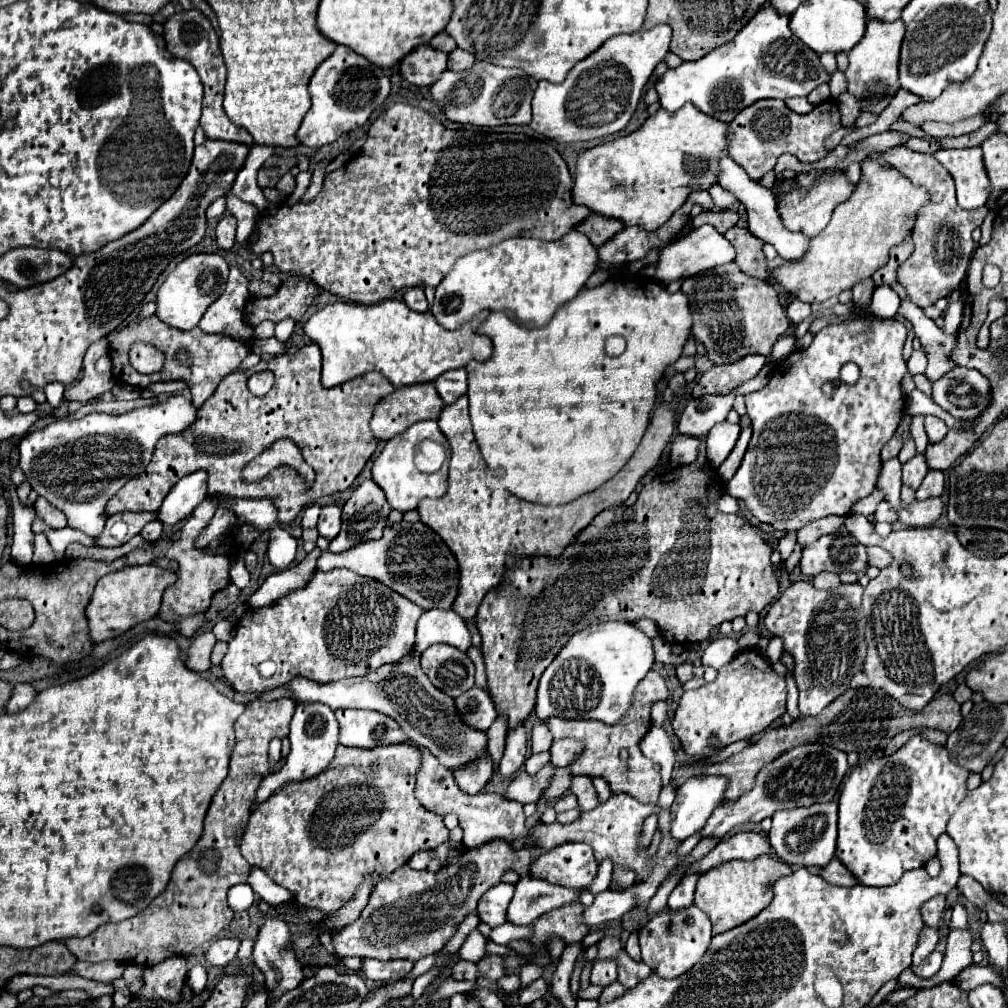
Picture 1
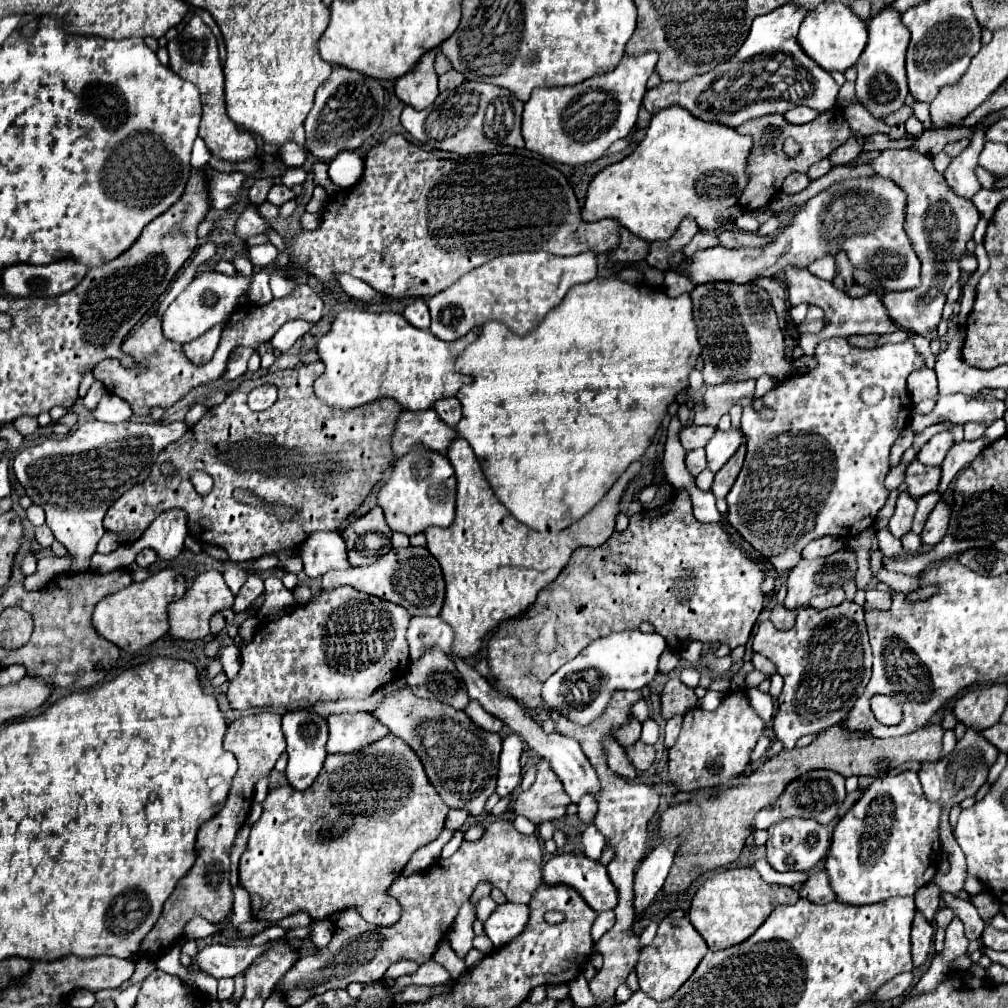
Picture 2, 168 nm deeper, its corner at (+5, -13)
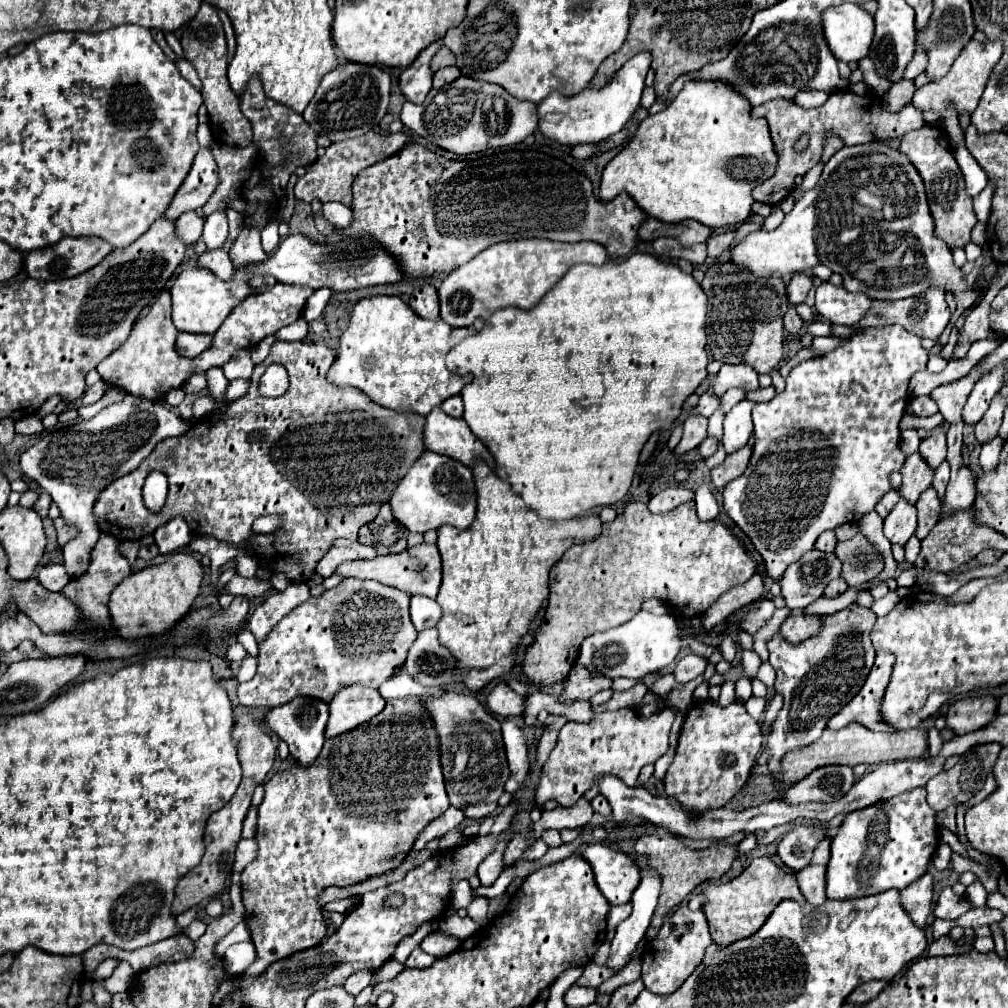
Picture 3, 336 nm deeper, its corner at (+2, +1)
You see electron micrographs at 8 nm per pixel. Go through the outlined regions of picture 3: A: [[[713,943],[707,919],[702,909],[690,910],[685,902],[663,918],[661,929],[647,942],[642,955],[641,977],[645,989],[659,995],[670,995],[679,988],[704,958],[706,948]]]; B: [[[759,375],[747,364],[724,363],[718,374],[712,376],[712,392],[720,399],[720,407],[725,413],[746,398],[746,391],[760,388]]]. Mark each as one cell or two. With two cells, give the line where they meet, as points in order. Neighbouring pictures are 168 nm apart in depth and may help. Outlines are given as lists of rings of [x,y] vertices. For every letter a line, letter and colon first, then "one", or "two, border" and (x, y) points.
A: one
B: two, border (745, 391), (738, 387), (732, 387), (721, 399)

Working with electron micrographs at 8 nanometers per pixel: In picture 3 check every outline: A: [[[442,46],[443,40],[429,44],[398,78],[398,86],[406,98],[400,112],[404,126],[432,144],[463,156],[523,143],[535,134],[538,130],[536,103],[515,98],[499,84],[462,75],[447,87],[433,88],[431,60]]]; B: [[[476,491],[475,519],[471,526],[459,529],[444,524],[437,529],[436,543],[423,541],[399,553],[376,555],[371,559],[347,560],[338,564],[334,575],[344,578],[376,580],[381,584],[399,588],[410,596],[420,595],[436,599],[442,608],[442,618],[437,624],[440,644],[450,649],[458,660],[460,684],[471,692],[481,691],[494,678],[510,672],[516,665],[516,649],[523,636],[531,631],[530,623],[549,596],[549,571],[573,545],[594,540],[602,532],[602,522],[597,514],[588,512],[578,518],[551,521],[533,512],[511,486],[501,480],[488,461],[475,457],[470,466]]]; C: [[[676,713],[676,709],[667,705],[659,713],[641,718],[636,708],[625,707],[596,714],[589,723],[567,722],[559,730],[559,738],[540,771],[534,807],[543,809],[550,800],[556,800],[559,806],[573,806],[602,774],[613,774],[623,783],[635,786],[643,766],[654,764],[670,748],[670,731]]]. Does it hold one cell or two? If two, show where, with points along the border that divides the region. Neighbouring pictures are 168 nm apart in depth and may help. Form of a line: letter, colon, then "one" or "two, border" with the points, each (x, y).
A: two, border (432, 87), (420, 103), (406, 101)
B: two, border (436, 543), (435, 545), (441, 558), (441, 582), (435, 596), (436, 598)
C: one

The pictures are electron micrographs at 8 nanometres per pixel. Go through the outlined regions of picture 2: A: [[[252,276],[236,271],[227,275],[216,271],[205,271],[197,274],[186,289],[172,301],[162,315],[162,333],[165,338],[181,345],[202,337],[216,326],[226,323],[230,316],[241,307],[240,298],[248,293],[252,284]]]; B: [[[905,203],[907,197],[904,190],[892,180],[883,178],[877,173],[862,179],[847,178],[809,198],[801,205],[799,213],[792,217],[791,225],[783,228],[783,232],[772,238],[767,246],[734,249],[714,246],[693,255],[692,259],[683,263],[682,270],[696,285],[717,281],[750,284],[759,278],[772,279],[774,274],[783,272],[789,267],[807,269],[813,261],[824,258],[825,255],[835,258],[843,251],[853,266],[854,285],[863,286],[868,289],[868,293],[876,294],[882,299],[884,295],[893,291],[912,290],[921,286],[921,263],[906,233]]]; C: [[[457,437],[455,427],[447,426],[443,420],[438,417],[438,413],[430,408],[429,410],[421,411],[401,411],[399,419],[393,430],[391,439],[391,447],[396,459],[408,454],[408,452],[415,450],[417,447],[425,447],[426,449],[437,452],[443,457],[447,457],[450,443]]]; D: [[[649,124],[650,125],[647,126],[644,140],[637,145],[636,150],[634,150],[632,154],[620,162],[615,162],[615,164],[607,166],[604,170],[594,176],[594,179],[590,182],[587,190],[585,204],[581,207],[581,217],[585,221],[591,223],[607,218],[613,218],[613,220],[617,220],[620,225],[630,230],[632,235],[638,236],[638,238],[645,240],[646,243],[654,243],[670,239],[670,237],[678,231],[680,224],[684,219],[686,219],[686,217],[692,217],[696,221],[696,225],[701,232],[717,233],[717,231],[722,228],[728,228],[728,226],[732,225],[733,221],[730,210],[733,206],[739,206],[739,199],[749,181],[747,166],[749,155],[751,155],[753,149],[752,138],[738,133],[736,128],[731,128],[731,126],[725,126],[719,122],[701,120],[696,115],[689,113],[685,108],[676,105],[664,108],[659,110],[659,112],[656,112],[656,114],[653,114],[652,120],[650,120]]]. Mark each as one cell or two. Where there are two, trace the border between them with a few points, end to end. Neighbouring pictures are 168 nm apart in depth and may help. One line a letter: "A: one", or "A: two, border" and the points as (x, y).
A: one
B: one
C: one
D: one

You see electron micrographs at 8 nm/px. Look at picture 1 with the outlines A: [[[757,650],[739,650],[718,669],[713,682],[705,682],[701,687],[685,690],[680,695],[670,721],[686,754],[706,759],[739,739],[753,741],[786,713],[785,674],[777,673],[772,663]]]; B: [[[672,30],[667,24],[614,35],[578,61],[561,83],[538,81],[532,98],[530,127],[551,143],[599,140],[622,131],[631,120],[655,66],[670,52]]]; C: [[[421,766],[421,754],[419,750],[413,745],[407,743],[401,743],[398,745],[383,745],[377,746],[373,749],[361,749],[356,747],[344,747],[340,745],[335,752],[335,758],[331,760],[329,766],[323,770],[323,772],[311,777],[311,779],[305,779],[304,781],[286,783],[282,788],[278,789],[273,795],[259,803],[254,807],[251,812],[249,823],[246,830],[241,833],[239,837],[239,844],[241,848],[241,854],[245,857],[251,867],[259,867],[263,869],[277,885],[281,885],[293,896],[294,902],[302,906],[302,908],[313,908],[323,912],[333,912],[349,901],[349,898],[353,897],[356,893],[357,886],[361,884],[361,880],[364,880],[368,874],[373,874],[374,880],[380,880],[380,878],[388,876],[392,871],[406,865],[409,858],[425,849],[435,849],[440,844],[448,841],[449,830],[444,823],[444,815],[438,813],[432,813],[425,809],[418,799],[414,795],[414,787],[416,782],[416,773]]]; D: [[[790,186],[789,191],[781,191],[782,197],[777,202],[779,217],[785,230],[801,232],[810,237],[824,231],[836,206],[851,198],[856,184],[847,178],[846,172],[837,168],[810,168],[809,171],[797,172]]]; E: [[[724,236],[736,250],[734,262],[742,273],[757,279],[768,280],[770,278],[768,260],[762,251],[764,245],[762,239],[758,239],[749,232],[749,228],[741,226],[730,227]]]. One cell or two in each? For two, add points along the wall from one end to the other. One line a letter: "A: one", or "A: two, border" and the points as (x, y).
A: one
B: one
C: one
D: one
E: one

